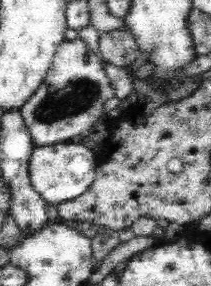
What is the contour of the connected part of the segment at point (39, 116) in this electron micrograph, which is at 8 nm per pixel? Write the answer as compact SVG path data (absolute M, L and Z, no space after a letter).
M78 37L59 45L43 83L27 99L20 112L31 134L32 144L43 148L69 142L75 135L87 135L103 115L105 101L113 97L115 91L105 74L103 60L83 38Z

